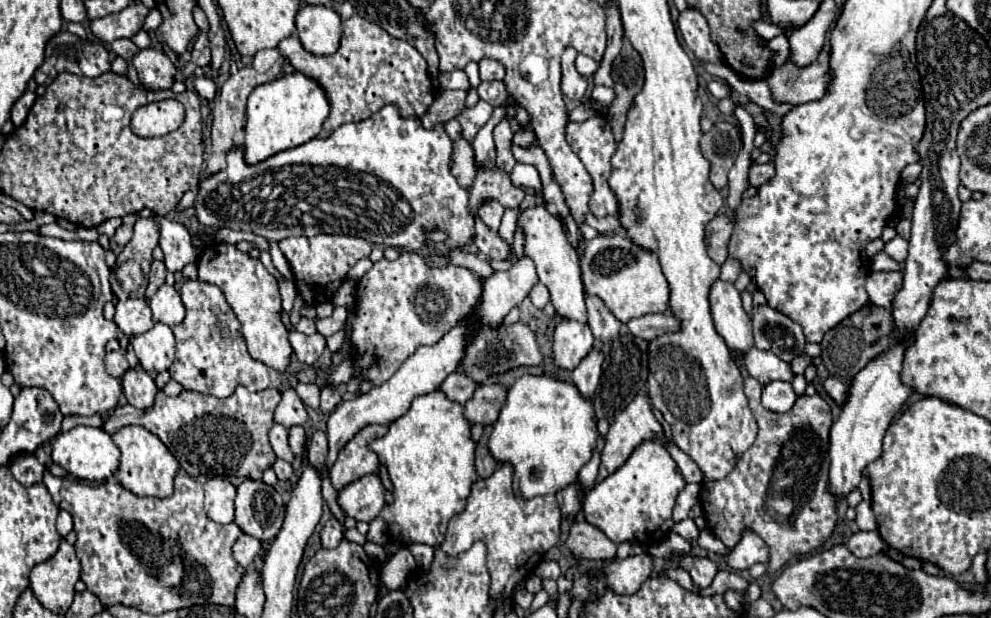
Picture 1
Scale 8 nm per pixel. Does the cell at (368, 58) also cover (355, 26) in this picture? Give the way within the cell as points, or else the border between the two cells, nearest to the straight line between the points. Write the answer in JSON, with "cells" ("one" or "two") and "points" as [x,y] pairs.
{"cells":"one","points":[[366,58]]}

